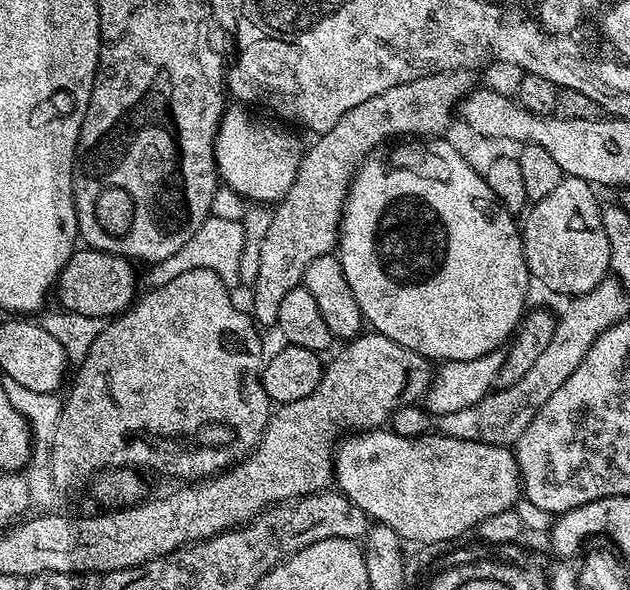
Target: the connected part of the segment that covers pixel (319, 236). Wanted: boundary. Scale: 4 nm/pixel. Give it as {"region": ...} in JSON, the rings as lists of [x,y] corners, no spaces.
{"region":[[[457,68],[454,72],[437,72],[431,76],[425,76],[424,78],[416,78],[412,82],[404,82],[400,86],[392,86],[392,90],[384,90],[384,94],[376,94],[376,98],[368,98],[368,102],[360,102],[360,106],[356,106],[353,110],[348,110],[348,114],[341,116],[336,122],[336,126],[332,126],[332,130],[321,133],[317,137],[318,140],[314,145],[307,147],[302,153],[302,161],[300,162],[300,170],[296,170],[296,182],[292,182],[290,189],[282,195],[281,200],[277,201],[273,205],[270,213],[270,225],[268,226],[268,234],[264,234],[264,242],[260,242],[260,274],[256,274],[256,282],[252,286],[252,292],[254,292],[254,308],[252,307],[252,315],[259,325],[270,326],[277,325],[278,315],[280,314],[280,302],[284,302],[284,298],[288,294],[288,290],[299,287],[306,279],[306,271],[308,266],[316,258],[321,256],[329,256],[338,247],[338,233],[342,226],[342,214],[346,206],[346,196],[349,195],[351,184],[355,180],[355,176],[358,173],[358,169],[361,168],[362,163],[367,158],[373,157],[374,152],[382,143],[385,142],[389,136],[402,136],[398,138],[438,138],[443,135],[442,132],[450,124],[450,119],[455,119],[456,109],[465,100],[469,92],[473,92],[476,87],[476,81],[474,81],[475,73],[469,68]]]}

